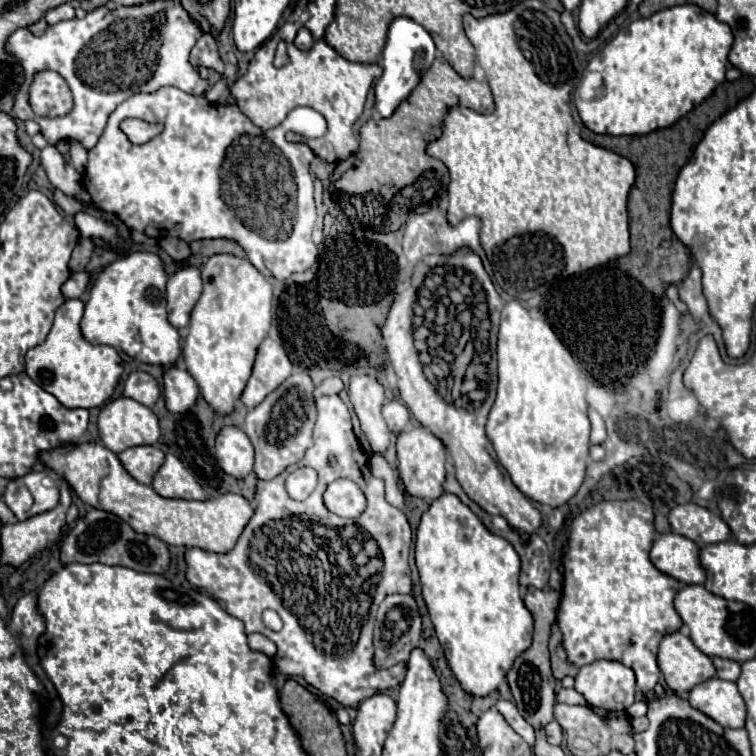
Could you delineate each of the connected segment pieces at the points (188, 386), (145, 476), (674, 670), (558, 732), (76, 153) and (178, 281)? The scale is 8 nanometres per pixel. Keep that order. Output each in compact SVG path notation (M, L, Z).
M171 366L163 376L165 406L171 414L185 414L197 404L199 388L187 370Z
M133 446L117 454L125 470L141 484L151 484L153 474L163 464L165 454L157 446Z
M673 632L661 640L657 662L667 686L677 694L715 676L711 658L697 650L685 632Z
M553 720L545 726L545 734L547 734L547 742L553 744L553 746L561 746L561 740L563 740L563 730L561 726Z
M71 142L71 166L83 174L85 172L85 166L87 166L87 150L83 146L79 146L77 142Z
M197 266L179 268L167 282L167 312L175 328L189 324L189 314L201 296L201 270Z

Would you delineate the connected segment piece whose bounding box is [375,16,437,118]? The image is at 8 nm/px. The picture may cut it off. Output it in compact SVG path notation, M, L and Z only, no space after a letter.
M397 16L393 18L393 22L389 24L389 32L387 32L387 42L381 54L381 66L383 66L383 74L375 84L375 98L377 98L377 110L383 118L391 116L393 110L409 96L409 92L419 84L421 74L433 64L435 60L435 42L431 38L431 34L419 26L417 22L413 22L407 16Z

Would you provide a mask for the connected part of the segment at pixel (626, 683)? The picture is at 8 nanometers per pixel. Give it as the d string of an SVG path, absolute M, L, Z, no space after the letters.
M597 660L579 668L575 690L593 708L627 710L635 702L635 674L621 662Z

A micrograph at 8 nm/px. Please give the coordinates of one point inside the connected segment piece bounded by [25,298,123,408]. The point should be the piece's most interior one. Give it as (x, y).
(79, 374)

